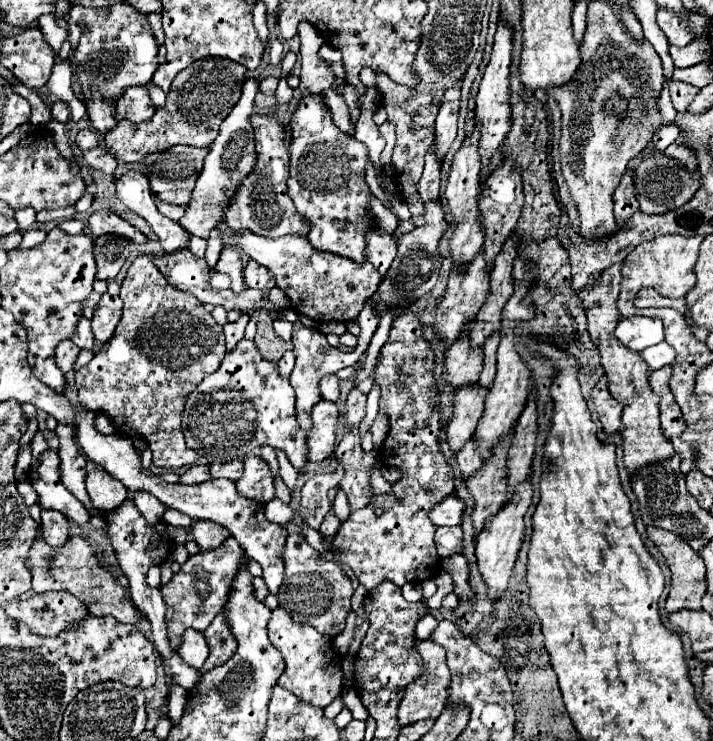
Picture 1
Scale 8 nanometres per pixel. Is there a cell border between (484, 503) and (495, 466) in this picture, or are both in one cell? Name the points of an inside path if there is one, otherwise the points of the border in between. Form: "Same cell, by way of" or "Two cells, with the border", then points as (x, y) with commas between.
Same cell, by way of (489, 485)

